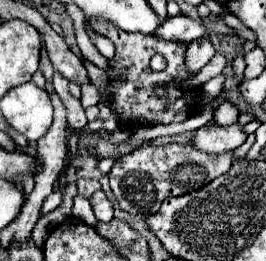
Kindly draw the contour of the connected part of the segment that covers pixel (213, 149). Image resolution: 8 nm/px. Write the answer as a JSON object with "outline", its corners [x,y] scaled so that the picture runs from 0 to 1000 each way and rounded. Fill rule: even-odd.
{"outline":[[[898,475],[876,483],[763,483],[726,498],[718,521],[718,559],[748,567],[756,582],[793,582],[793,590],[838,590],[861,582],[921,544],[921,513]]]}

